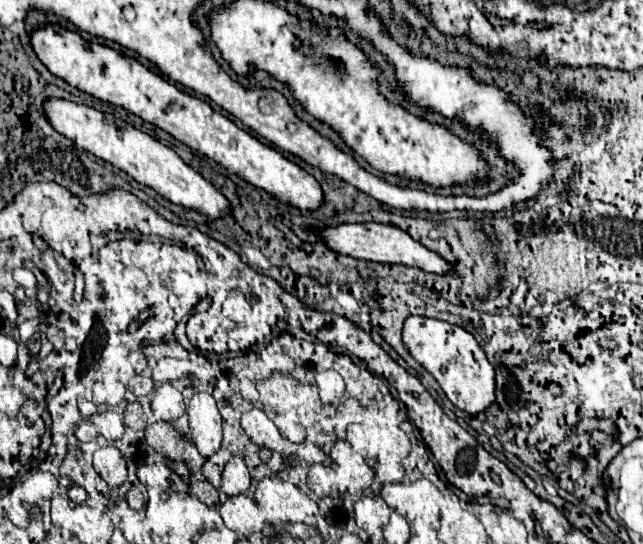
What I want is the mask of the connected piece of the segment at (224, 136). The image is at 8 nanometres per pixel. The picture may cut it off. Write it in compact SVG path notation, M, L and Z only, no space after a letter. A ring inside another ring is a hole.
M51 24L35 30L31 34L31 44L39 60L53 76L63 78L81 92L87 92L113 106L121 106L145 122L155 124L157 128L169 132L175 140L215 160L227 172L237 174L251 186L269 192L279 202L299 210L317 210L323 204L323 190L309 172L285 158L275 148L259 142L255 136L235 126L227 116L215 112L207 102L181 92L159 74L147 70L141 62L127 58L109 46L85 42L77 32L69 32Z

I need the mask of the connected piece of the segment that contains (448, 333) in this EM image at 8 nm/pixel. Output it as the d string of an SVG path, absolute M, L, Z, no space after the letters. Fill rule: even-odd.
M409 316L403 324L403 344L411 356L439 382L441 390L467 414L479 414L495 402L495 370L485 352L461 326L453 326L435 318Z

